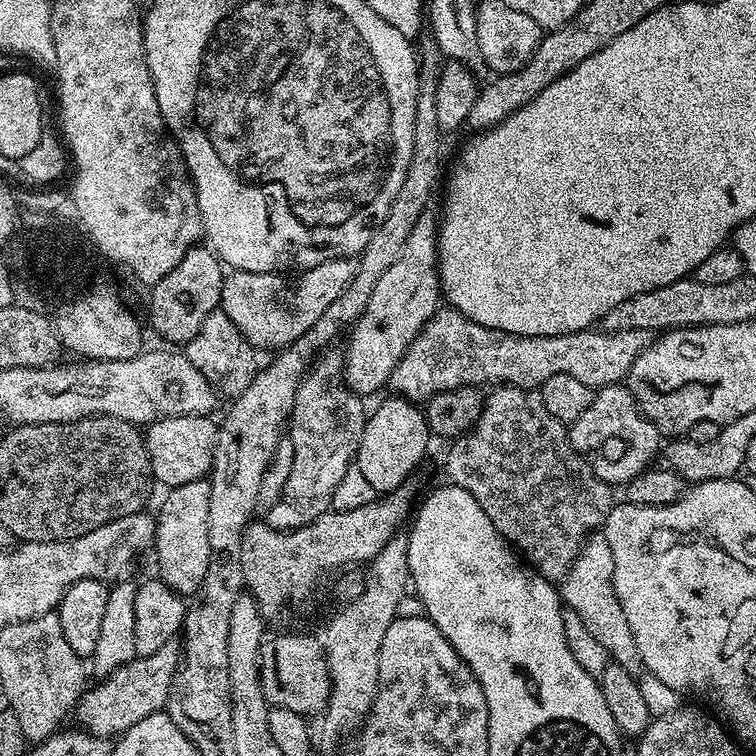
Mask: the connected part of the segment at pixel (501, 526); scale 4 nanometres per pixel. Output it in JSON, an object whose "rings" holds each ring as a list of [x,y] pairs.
{"rings":[[[496,386],[489,392],[492,393],[487,393],[484,396],[484,409],[476,425],[465,436],[457,436],[455,440],[447,445],[448,457],[444,460],[444,468],[448,471],[447,479],[451,483],[457,484],[462,490],[474,494],[474,502],[478,502],[478,506],[482,506],[482,510],[486,510],[486,518],[490,518],[490,522],[494,522],[498,534],[502,534],[513,549],[531,567],[535,568],[544,579],[559,582],[571,570],[572,564],[578,558],[578,554],[584,546],[584,541],[597,530],[603,529],[604,519],[608,517],[610,510],[614,507],[614,499],[612,500],[613,489],[606,482],[602,482],[596,476],[596,472],[587,459],[574,450],[574,446],[568,437],[569,425],[563,424],[558,418],[554,418],[554,414],[550,414],[550,410],[546,410],[546,405],[542,403],[539,391],[530,388]]]}

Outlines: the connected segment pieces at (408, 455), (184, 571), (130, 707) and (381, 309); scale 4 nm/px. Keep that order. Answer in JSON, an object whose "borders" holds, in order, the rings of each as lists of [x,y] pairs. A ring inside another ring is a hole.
{"borders":[[[[384,400],[364,421],[362,438],[356,451],[354,466],[374,486],[377,494],[387,494],[409,483],[412,471],[428,452],[430,433],[424,413],[411,400]]],[[[195,480],[186,482],[177,488],[169,488],[163,493],[164,501],[160,504],[160,512],[155,513],[156,518],[156,568],[158,578],[170,590],[179,596],[190,598],[202,586],[202,578],[206,578],[206,566],[210,566],[210,486],[208,480]]],[[[179,639],[166,642],[166,646],[154,650],[149,656],[137,656],[126,666],[114,670],[108,676],[87,689],[80,697],[74,709],[74,720],[77,720],[83,731],[91,736],[105,738],[119,737],[121,732],[130,730],[134,722],[142,722],[142,718],[150,718],[150,714],[161,711],[168,703],[170,686],[174,682],[176,672],[180,669],[182,644]]],[[[435,211],[423,212],[410,230],[410,238],[406,238],[406,246],[402,246],[402,254],[394,258],[390,270],[382,274],[378,286],[374,286],[374,294],[370,294],[370,302],[366,302],[366,310],[357,318],[350,329],[352,337],[348,340],[348,352],[343,353],[344,382],[361,398],[369,398],[381,387],[387,385],[388,379],[394,374],[398,362],[406,354],[406,350],[414,342],[426,322],[441,307],[442,293],[440,290],[440,269],[438,267],[438,216]]]]}

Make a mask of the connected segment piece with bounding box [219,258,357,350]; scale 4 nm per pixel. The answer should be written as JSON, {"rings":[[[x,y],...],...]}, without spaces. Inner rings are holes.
{"rings":[[[327,260],[313,268],[305,268],[296,277],[292,284],[283,280],[283,275],[276,272],[238,272],[229,271],[224,278],[222,298],[219,311],[224,312],[242,330],[242,334],[249,340],[253,348],[263,350],[272,348],[279,350],[295,342],[299,336],[306,334],[326,309],[330,302],[350,286],[356,273],[357,261]]]}

